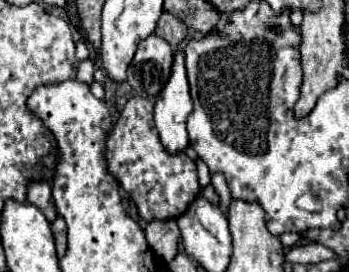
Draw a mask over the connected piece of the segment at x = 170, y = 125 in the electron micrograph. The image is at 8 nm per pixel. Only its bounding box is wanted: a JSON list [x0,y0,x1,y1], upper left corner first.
[155,51,193,155]

